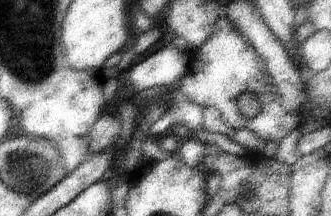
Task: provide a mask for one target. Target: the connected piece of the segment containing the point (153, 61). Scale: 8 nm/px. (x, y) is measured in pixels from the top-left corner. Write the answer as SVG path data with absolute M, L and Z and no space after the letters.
M167 44L161 50L155 50L141 62L137 62L133 68L129 68L127 82L129 92L137 94L139 90L151 88L151 86L163 86L163 88L175 88L179 80L189 70L189 54L181 54L175 50L173 44Z

